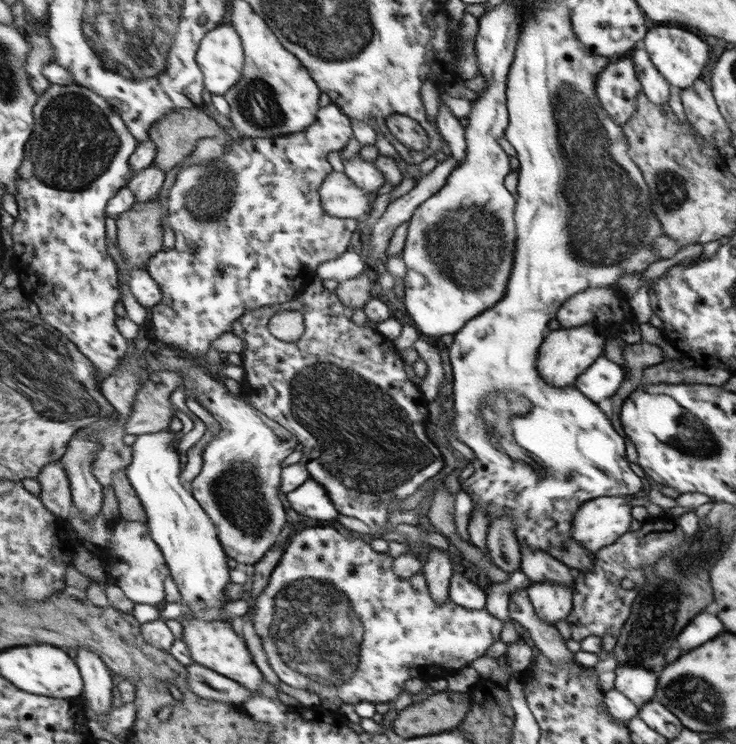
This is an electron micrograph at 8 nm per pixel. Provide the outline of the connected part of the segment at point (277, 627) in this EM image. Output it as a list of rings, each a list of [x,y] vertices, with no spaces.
[[[332,526],[308,528],[308,530],[298,532],[292,536],[292,543],[284,553],[280,564],[276,567],[270,586],[258,596],[258,600],[254,603],[254,625],[258,635],[263,640],[269,663],[281,681],[290,687],[316,693],[322,700],[328,699],[352,705],[362,701],[391,703],[396,701],[400,694],[404,693],[404,684],[408,680],[414,678],[433,680],[453,673],[457,669],[467,667],[470,662],[485,655],[493,643],[501,638],[504,628],[503,621],[488,613],[485,608],[478,610],[464,608],[450,598],[444,604],[438,604],[430,596],[429,585],[423,571],[413,574],[410,578],[396,578],[390,566],[392,566],[392,556],[388,553],[378,554],[364,540],[358,540],[356,537],[346,540],[338,532],[338,529],[332,528]]]

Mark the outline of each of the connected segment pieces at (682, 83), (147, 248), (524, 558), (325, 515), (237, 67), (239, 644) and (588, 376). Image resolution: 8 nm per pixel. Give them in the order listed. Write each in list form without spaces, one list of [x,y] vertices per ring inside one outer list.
[[[658,26],[652,28],[646,39],[643,40],[642,46],[646,48],[650,62],[660,70],[662,76],[668,80],[672,89],[679,89],[681,92],[684,88],[692,86],[695,80],[700,78],[706,62],[708,62],[708,44],[700,40],[696,34],[692,34],[690,28],[668,28],[668,26]]]
[[[157,198],[153,202],[138,202],[133,210],[120,216],[118,246],[134,268],[149,268],[150,260],[164,248],[166,228],[164,217],[169,219],[169,208]]]
[[[519,546],[519,548],[521,552],[519,570],[528,576],[531,583],[566,584],[568,588],[573,588],[575,573],[562,561],[556,560],[555,556],[538,548],[526,546]]]
[[[310,479],[302,488],[289,493],[288,498],[292,500],[291,506],[300,514],[306,514],[316,520],[336,520],[338,518],[338,507],[332,502],[328,490],[316,480]]]
[[[222,24],[204,37],[197,59],[211,93],[225,95],[242,80],[248,58],[244,48],[245,41],[232,24]]]
[[[186,620],[183,623],[182,640],[191,649],[195,663],[202,664],[224,676],[232,678],[246,686],[250,691],[258,691],[266,682],[262,670],[254,662],[254,656],[246,644],[246,640],[234,630],[234,626],[226,621],[204,622],[202,620]]]
[[[603,354],[582,374],[575,384],[590,400],[612,399],[624,380],[623,368]]]

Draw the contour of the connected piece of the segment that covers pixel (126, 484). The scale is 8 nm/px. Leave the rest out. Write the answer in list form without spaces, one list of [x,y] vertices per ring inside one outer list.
[[[126,469],[118,471],[113,482],[115,494],[120,502],[120,517],[130,521],[150,522],[144,502],[134,488]]]

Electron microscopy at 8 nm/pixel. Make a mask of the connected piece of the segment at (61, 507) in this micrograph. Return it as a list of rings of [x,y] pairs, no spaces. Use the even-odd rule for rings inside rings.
[[[60,459],[46,465],[38,478],[42,492],[40,496],[46,506],[65,521],[73,513],[74,500],[72,497],[71,481],[66,465]]]

